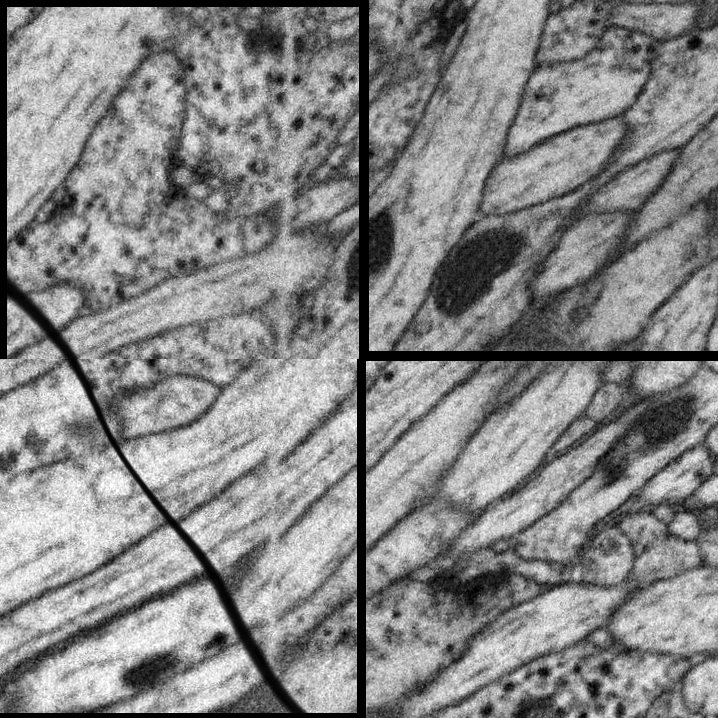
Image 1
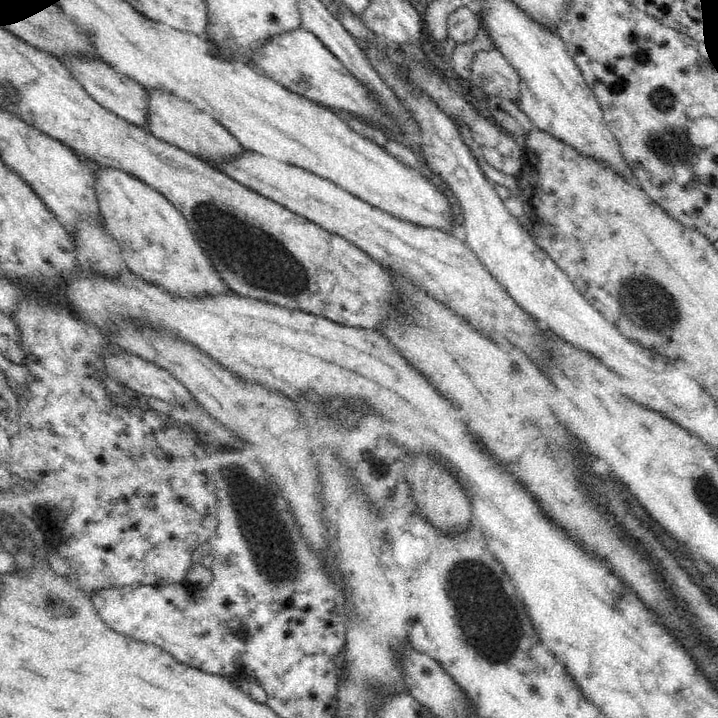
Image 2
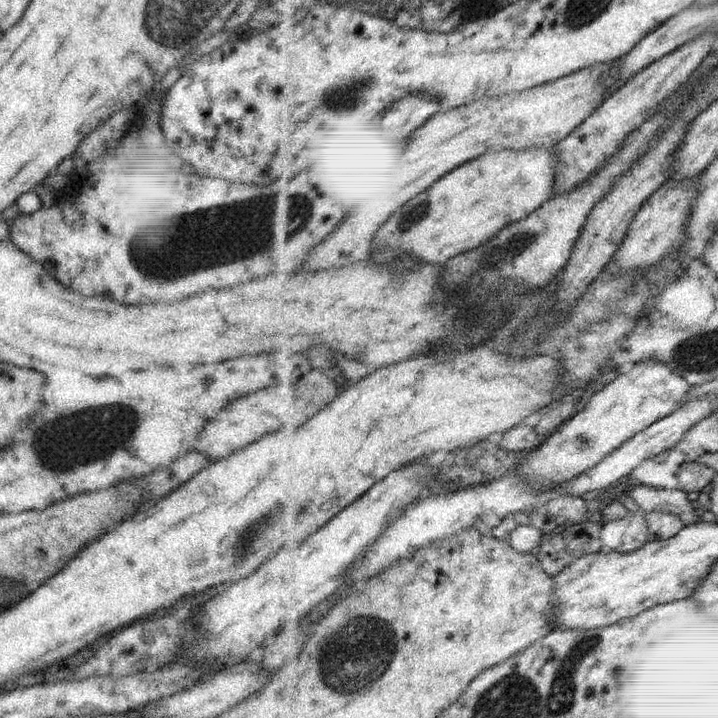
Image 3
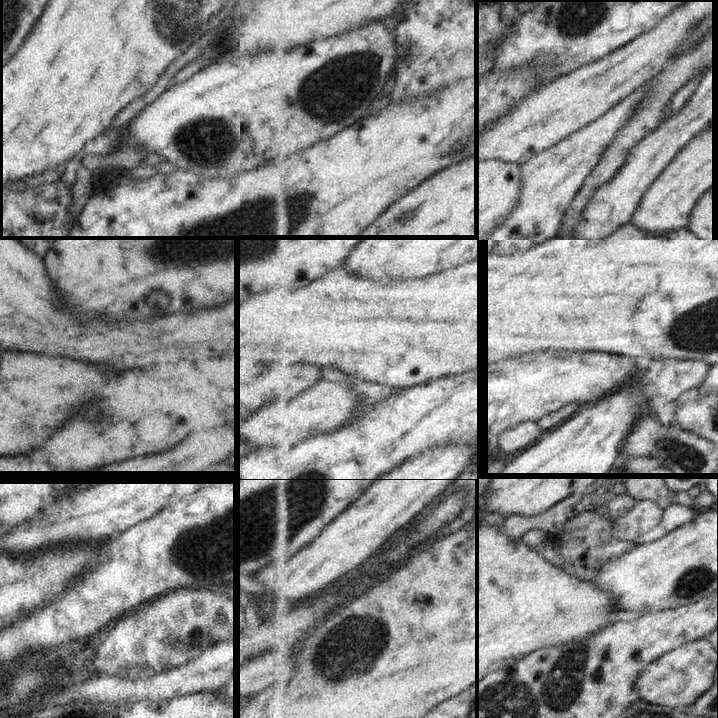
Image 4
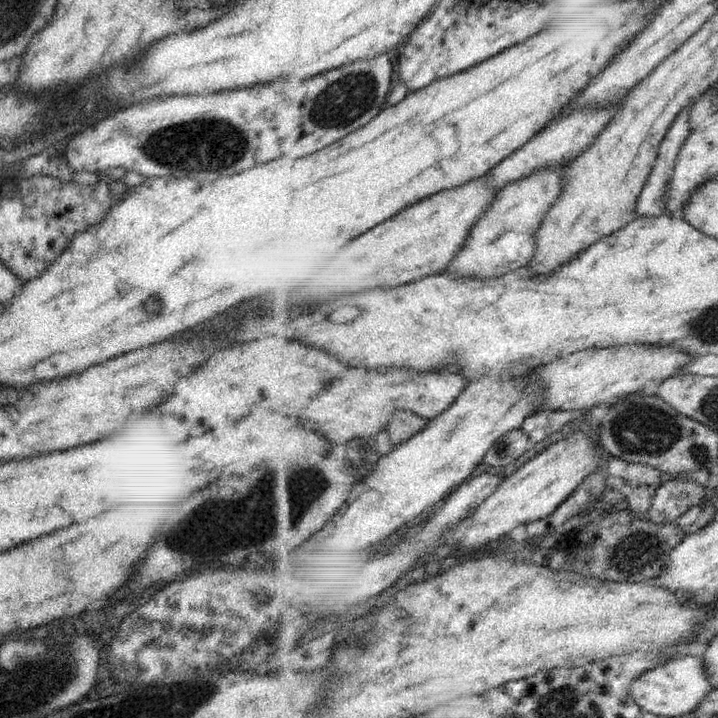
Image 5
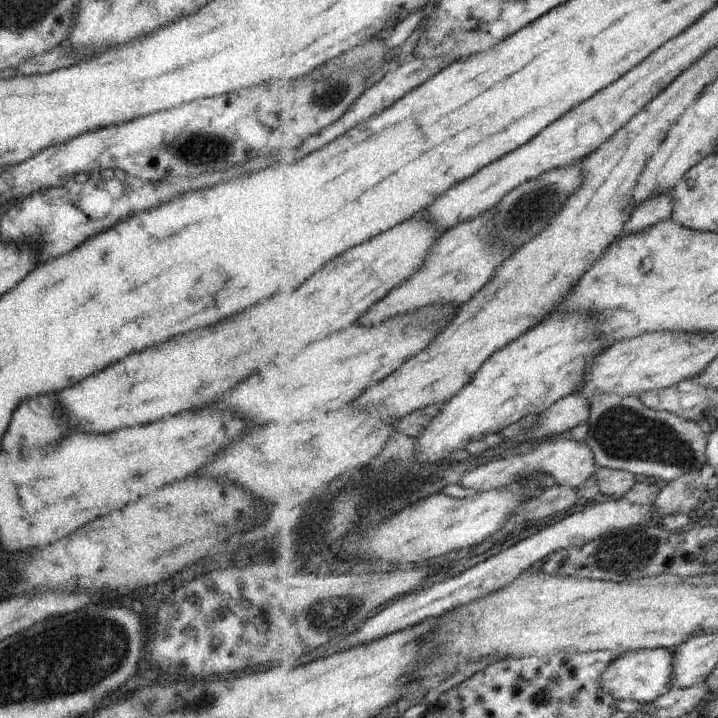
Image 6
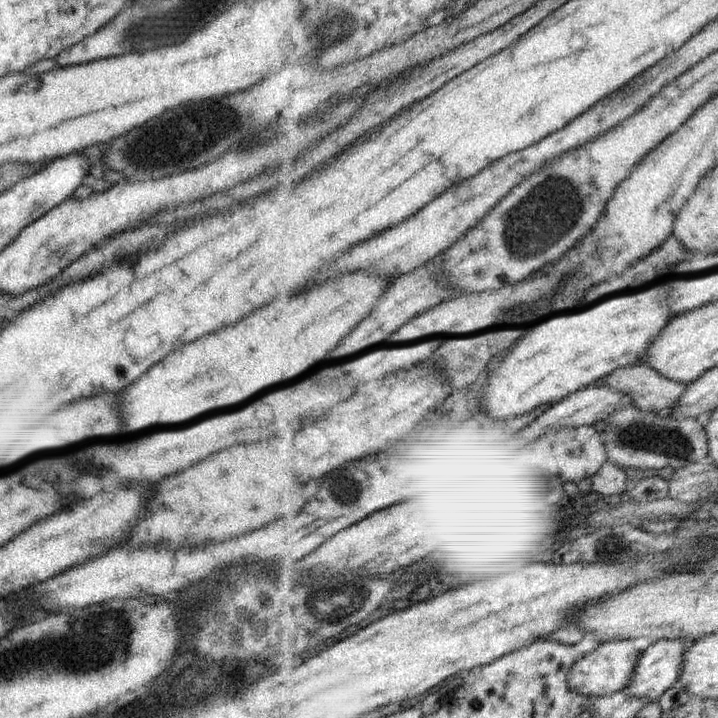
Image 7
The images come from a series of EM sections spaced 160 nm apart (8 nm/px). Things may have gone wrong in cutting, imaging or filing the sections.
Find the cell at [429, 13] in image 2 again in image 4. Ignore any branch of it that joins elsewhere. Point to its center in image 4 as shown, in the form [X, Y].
[652, 487]

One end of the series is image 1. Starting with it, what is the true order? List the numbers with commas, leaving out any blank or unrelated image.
1, 2, 3, 4, 5, 6, 7

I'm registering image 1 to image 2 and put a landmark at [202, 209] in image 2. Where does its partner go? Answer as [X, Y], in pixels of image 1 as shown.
[540, 228]

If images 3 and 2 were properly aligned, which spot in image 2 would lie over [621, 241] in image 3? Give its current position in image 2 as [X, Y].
[182, 127]

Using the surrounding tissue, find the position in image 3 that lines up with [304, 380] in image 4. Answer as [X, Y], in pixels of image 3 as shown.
[306, 375]

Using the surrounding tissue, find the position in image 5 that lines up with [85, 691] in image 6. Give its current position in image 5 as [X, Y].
[71, 707]

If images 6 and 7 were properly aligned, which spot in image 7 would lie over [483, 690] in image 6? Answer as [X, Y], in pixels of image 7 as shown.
[487, 683]

